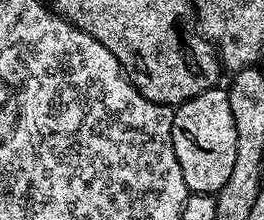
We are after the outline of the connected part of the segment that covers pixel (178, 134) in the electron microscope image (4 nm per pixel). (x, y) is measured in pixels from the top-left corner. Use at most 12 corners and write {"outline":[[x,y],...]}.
{"outline":[[230,95],[174,110],[187,191],[217,195],[236,160]]}

